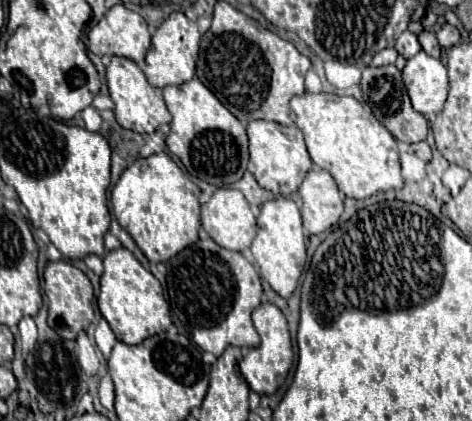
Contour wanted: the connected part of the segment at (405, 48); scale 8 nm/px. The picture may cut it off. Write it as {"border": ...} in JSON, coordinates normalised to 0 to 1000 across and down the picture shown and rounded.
{"border":[[[860,71],[860,76],[852,76],[852,81],[843,86],[843,95],[839,95],[839,119],[843,119],[843,128],[852,128],[852,133],[864,143],[864,138],[881,133],[894,114],[890,114],[886,86]]]}

